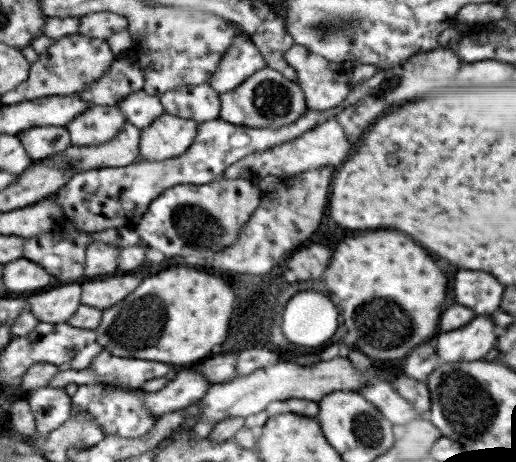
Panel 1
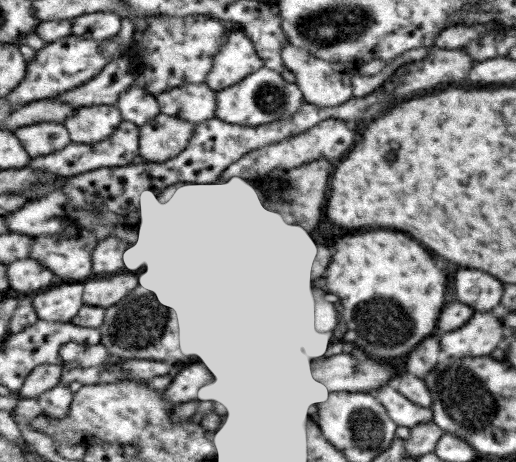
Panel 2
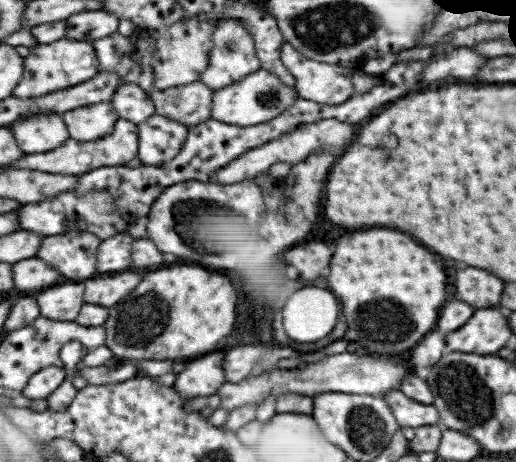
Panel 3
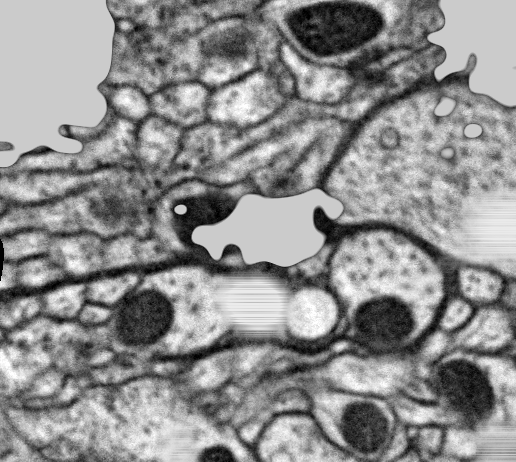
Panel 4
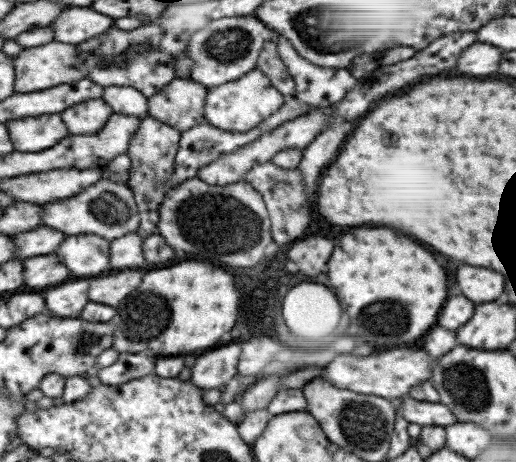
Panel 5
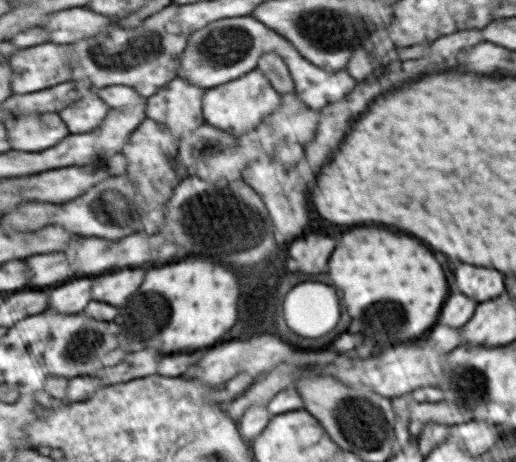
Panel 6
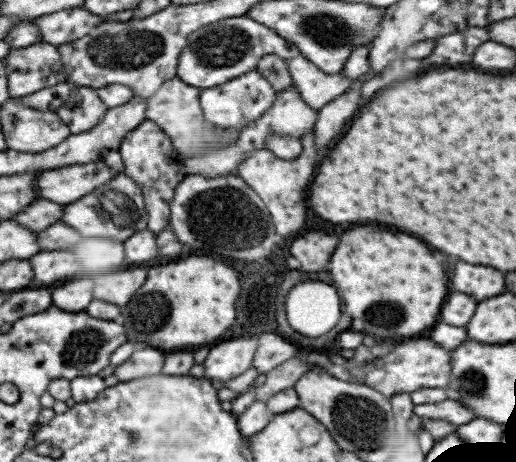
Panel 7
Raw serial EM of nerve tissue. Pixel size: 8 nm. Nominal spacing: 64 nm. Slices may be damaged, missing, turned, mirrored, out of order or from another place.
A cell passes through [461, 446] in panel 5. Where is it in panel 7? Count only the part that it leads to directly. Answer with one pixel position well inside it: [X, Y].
[484, 436]

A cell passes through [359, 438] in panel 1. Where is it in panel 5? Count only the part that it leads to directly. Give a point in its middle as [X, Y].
[362, 424]

